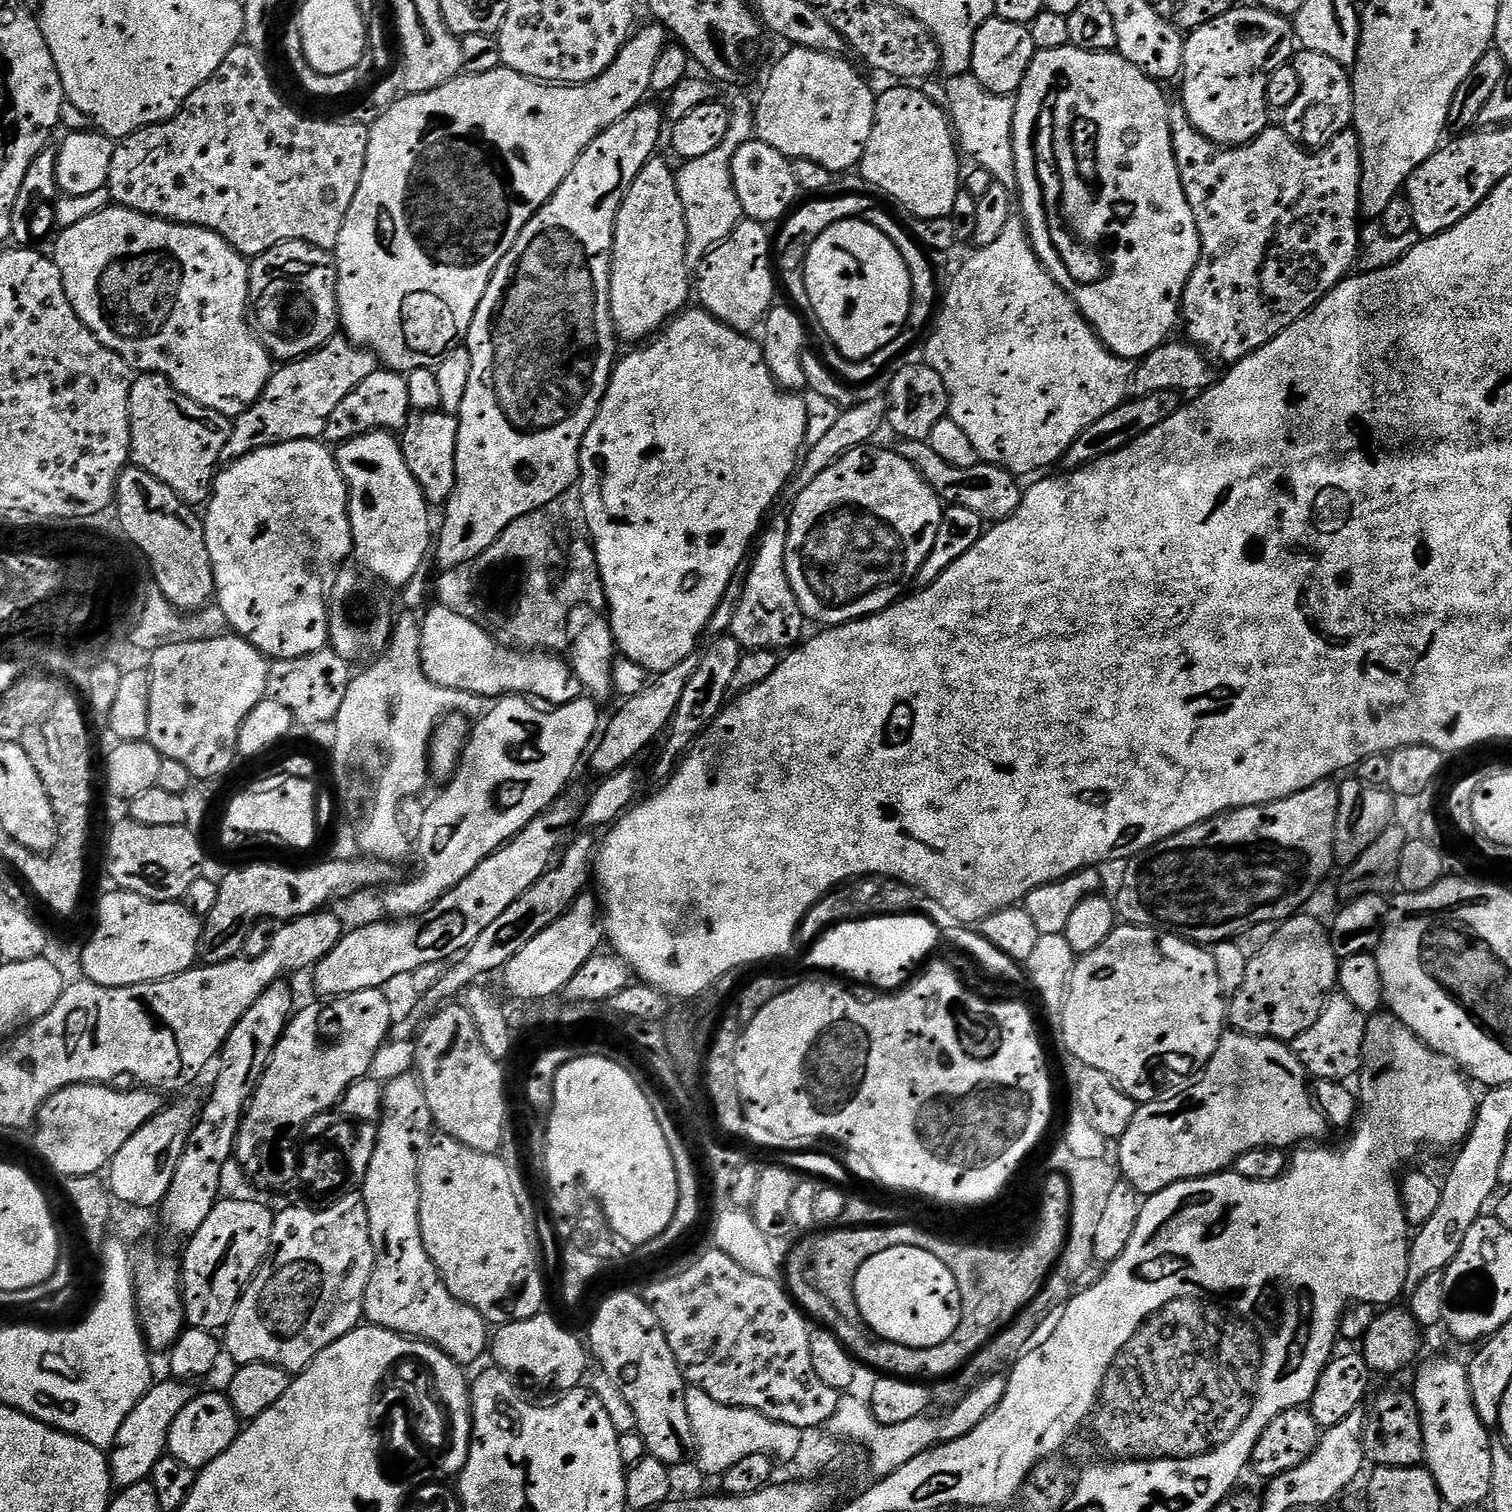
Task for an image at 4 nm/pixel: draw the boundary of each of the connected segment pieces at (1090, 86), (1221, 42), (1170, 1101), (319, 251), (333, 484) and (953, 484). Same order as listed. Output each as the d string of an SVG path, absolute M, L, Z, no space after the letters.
M1059 48L1037 51L1026 70L1026 78L1020 91L1015 93L1016 110L1012 127L1012 149L1016 166L1015 191L1018 193L1018 208L1024 211L1023 223L1026 235L1032 241L1036 257L1044 263L1046 271L1064 287L1071 296L1084 319L1092 325L1092 331L1099 336L1105 348L1125 362L1139 362L1150 355L1159 344L1165 343L1182 316L1182 297L1188 285L1190 274L1200 257L1200 235L1194 222L1194 210L1186 202L1182 190L1182 178L1178 174L1178 162L1172 145L1172 118L1174 109L1168 105L1164 92L1157 81L1151 80L1138 66L1126 62L1120 53L1087 52L1081 48Z
M1259 6L1231 8L1222 18L1187 33L1183 115L1202 135L1224 148L1249 144L1269 127L1267 82L1276 68L1293 59L1296 43L1293 21Z
M1235 1030L1225 1031L1214 1050L1214 1054L1209 1058L1208 1063L1200 1069L1192 1082L1193 1084L1189 1088L1182 1089L1177 1096L1168 1096L1165 1100L1152 1098L1147 1102L1141 1103L1136 1109L1134 1118L1126 1126L1123 1134L1120 1135L1118 1141L1118 1147L1120 1147L1119 1175L1131 1184L1141 1197L1147 1198L1155 1192L1163 1192L1166 1186L1177 1184L1180 1180L1191 1182L1203 1176L1215 1176L1231 1169L1235 1165L1236 1159L1242 1154L1246 1154L1246 1150L1254 1150L1255 1148L1282 1148L1288 1150L1293 1146L1303 1145L1305 1142L1323 1141L1320 1139L1327 1132L1330 1132L1328 1120L1320 1113L1320 1107L1316 1105L1315 1099L1310 1095L1310 1077L1305 1072L1302 1062L1298 1062L1298 1058L1292 1053L1291 1047L1285 1041L1271 1040L1269 1036L1248 1036L1245 1032L1237 1032Z
M301 240L274 246L250 264L250 320L277 361L299 360L338 332L336 265L325 249Z
M319 439L291 440L274 446L266 446L262 450L254 450L240 460L231 461L227 467L217 475L216 483L212 485L212 498L206 505L208 516L205 515L203 521L204 541L208 547L212 573L216 583L214 600L215 603L220 604L223 613L226 614L229 629L235 635L242 636L245 640L250 641L255 648L273 661L300 659L303 656L310 656L316 651L327 649L330 644L328 639L330 608L326 603L326 592L324 596L324 579L347 556L351 557L354 552L352 522L351 518L348 517L348 482L344 479L344 475L340 473L335 451Z
M923 439L904 440L898 451L902 458L906 458L923 474L925 480L932 485L936 495L947 501L948 504L966 506L974 510L988 522L999 522L1010 518L1018 510L1024 497L1024 488L1021 481L1013 476L1006 468L997 464L978 462L969 468L959 468L947 464Z

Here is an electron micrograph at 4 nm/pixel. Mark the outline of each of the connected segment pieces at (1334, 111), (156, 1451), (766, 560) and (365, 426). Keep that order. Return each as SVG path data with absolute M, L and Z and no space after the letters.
M1297 51L1294 67L1300 79L1300 89L1294 102L1283 109L1282 127L1291 140L1308 150L1325 148L1339 132L1349 131L1352 124L1352 78L1345 65L1326 58L1326 54Z
M167 1378L153 1383L146 1395L140 1399L138 1406L126 1414L126 1422L122 1422L122 1430L118 1430L118 1438L110 1449L110 1467L112 1482L117 1489L129 1488L138 1482L149 1479L158 1466L160 1459L168 1452L170 1426L174 1426L174 1418L186 1410L194 1395L193 1385L175 1378Z
M774 516L759 537L754 550L756 558L748 578L742 582L740 599L736 602L736 613L732 619L730 634L744 650L764 650L769 646L788 650L799 645L802 640L800 631L804 628L804 612L800 609L800 600L792 589L791 578L788 577L788 516Z
M378 370L370 374L370 378L362 382L362 386L354 386L354 390L350 390L350 394L346 394L342 402L338 402L334 414L330 414L330 422L326 422L323 439L329 445L339 446L367 432L400 430L411 412L407 375L391 370Z

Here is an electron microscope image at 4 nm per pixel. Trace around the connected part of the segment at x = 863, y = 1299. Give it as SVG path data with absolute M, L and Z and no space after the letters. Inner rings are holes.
M914 1244L882 1250L882 1254L862 1262L856 1275L856 1310L879 1339L911 1348L933 1348L946 1342L962 1318L954 1274L926 1246Z

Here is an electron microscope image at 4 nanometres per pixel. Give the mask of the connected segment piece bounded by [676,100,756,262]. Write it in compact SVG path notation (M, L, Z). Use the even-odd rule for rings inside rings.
M753 101L733 103L730 111L730 130L726 132L722 146L718 146L718 150L710 150L710 154L702 154L702 158L687 161L685 168L676 174L678 194L682 198L682 210L686 214L688 227L688 259L692 262L703 260L716 245L728 239L742 219L738 194L732 181L732 159L744 143L753 139L756 131Z

